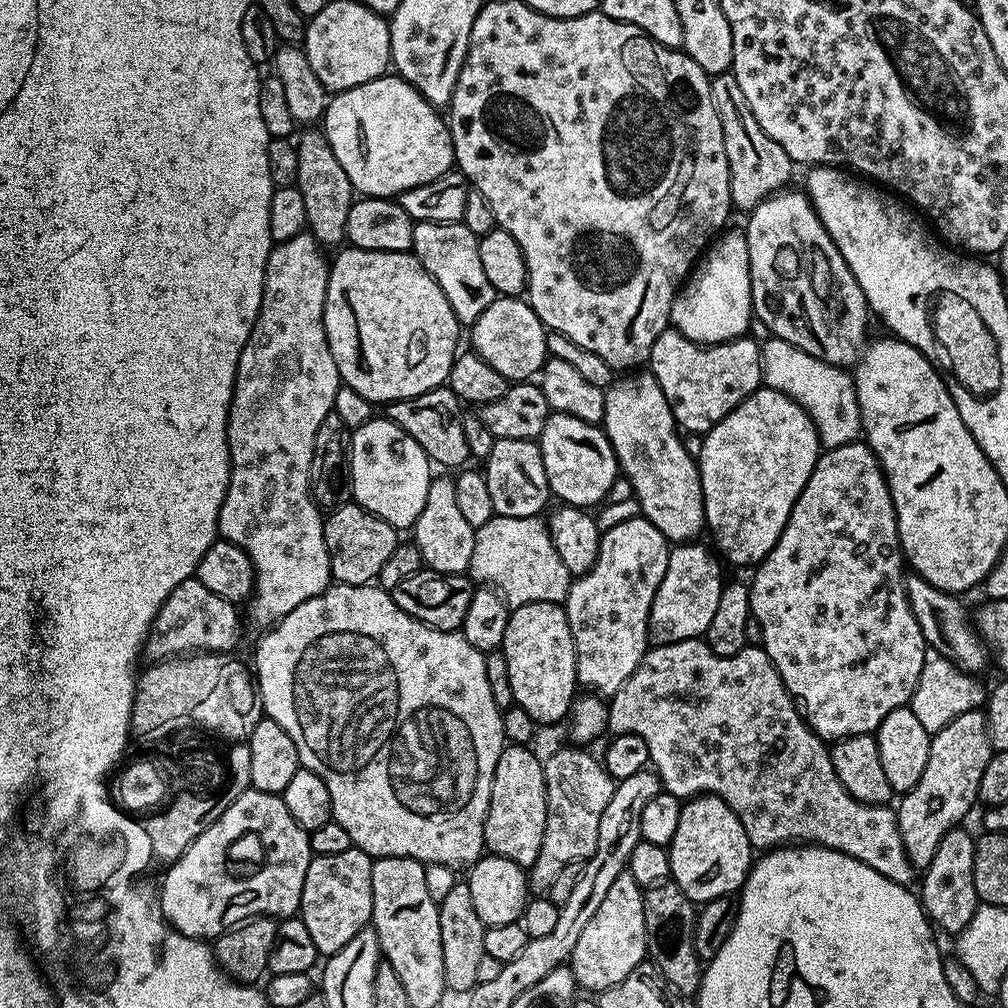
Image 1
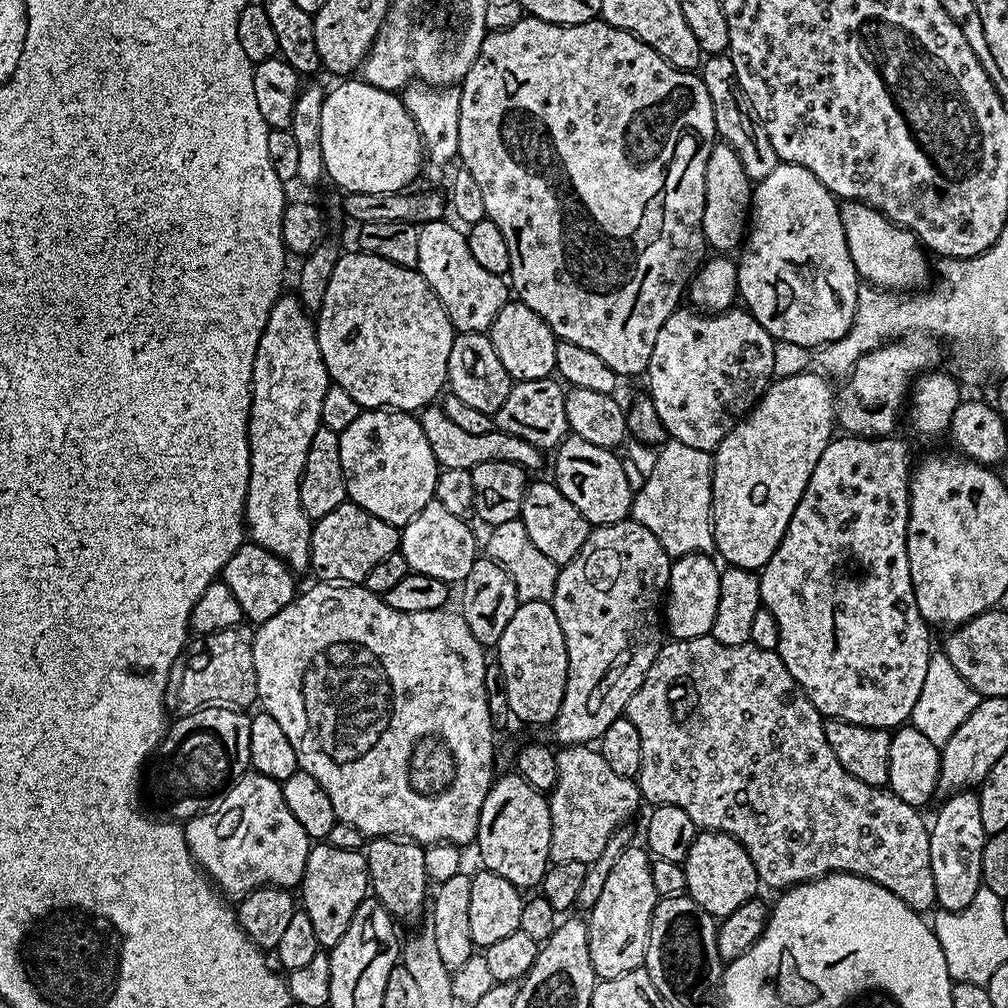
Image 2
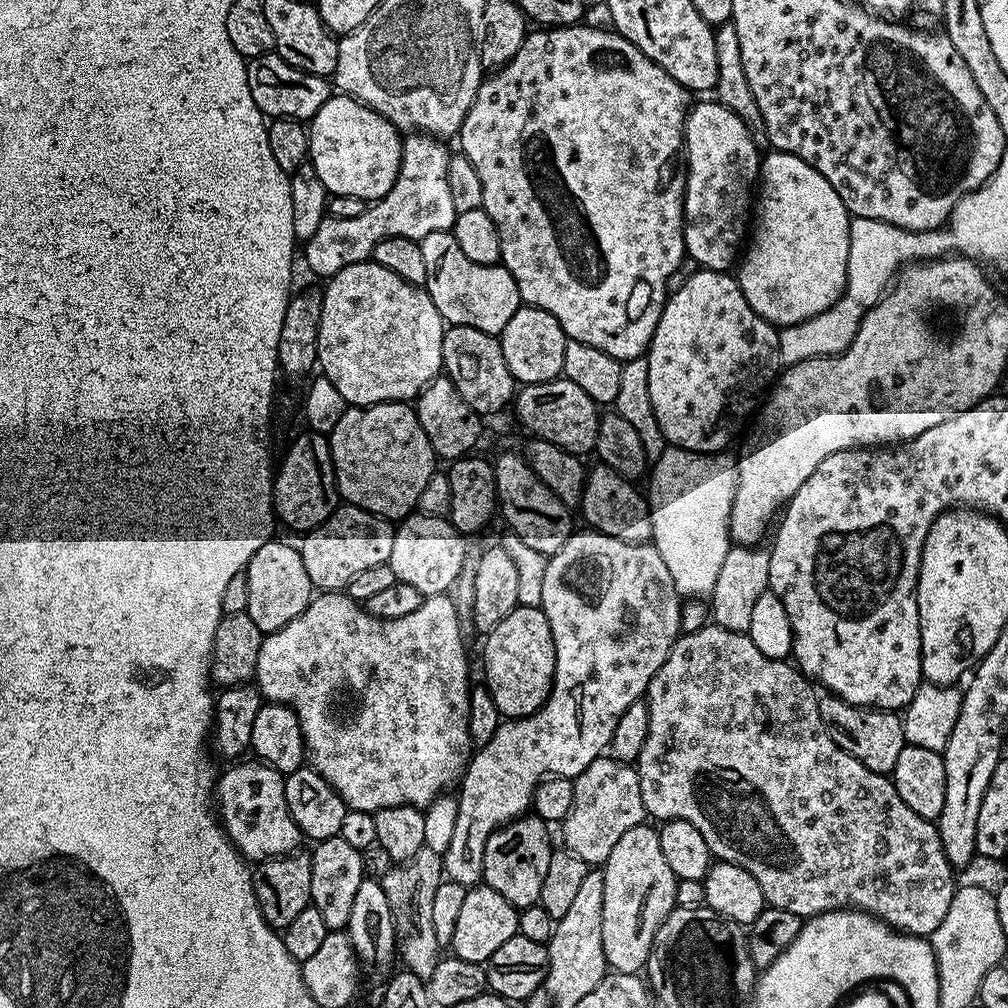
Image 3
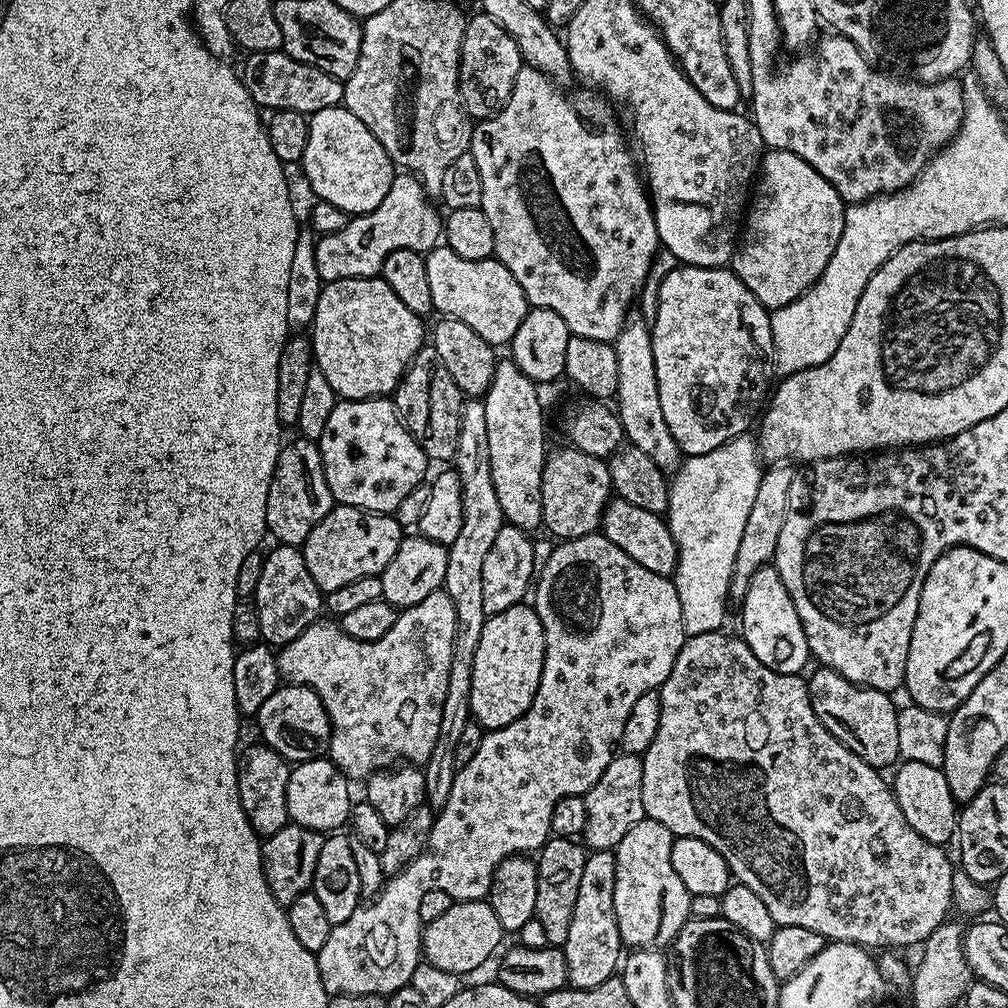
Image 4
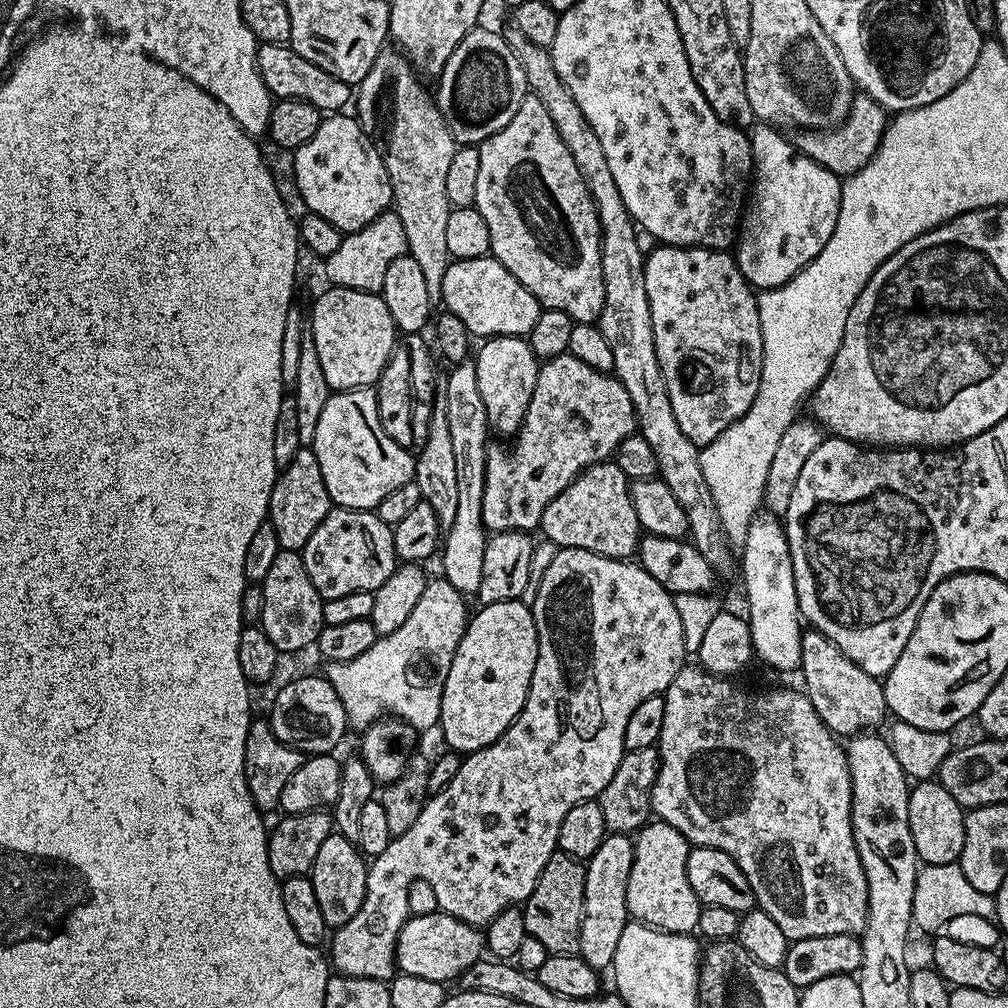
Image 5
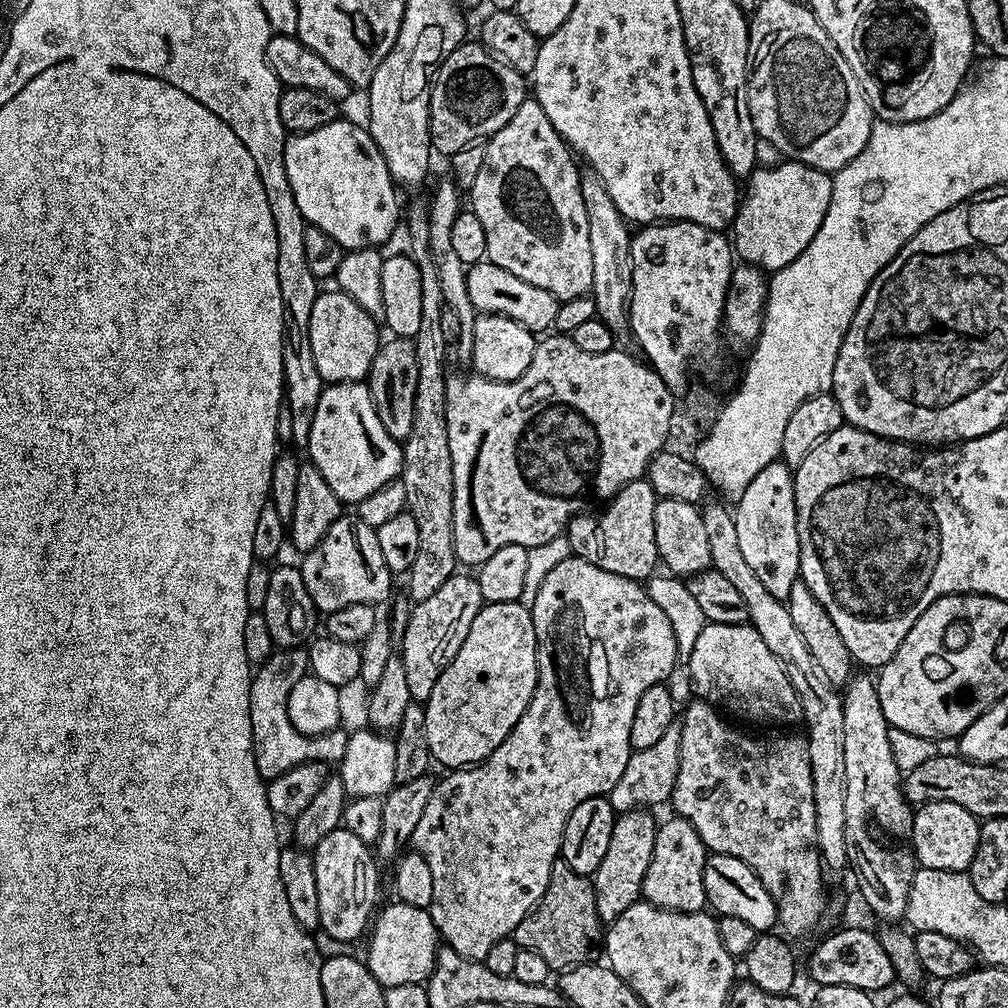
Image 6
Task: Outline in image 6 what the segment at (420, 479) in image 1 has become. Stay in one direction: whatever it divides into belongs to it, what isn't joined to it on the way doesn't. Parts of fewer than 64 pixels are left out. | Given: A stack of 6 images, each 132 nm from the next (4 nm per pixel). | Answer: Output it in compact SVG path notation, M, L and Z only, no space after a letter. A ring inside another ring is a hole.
M367 383L328 384L318 398L306 449L310 463L326 478L326 486L345 505L355 506L374 490L401 475L404 454L401 445L382 426Z

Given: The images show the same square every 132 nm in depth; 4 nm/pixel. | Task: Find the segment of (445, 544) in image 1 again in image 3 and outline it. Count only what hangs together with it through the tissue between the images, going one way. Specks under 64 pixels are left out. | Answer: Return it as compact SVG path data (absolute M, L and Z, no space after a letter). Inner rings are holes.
M405 516L395 525L395 530L394 550L390 550L388 565L397 581L414 586L425 598L445 595L470 555L469 541L453 526L451 519L443 516Z

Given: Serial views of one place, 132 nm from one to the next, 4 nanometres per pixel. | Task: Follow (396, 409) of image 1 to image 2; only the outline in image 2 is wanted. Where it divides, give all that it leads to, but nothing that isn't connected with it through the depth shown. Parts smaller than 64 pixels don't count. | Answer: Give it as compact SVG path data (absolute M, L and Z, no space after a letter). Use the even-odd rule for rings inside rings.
M433 402L426 408L419 409L418 419L426 434L426 442L430 442L430 450L434 450L434 458L441 468L471 469L482 462L514 462L525 470L533 470L540 464L541 449L530 446L523 438L514 438L514 434L497 432L486 434L470 434L461 430L450 418L446 418L443 407Z

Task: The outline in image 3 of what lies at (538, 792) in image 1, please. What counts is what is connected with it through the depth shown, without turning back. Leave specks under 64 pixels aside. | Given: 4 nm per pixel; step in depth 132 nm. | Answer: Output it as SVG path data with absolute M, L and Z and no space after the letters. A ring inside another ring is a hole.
M526 814L504 825L487 839L483 851L483 883L506 898L518 910L539 903L543 879L554 851L547 821Z

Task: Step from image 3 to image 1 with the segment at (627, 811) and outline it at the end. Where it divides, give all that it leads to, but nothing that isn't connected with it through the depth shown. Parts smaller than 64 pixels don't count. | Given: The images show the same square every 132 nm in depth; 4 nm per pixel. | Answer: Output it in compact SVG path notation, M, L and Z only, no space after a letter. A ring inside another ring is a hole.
M580 746L572 748L560 748L557 752L552 752L543 761L544 777L546 778L546 826L542 835L541 849L538 856L530 867L530 884L533 889L546 890L554 878L558 878L558 873L562 871L562 866L580 864L589 860L598 846L598 822L602 822L602 810L606 810L607 803L610 802L611 795L614 794L617 781L605 770L603 763L596 760Z

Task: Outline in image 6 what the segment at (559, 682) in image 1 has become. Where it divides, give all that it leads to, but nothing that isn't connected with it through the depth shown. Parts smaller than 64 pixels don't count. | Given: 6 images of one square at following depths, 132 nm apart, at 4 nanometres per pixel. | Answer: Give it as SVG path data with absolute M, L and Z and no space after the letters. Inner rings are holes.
M514 600L485 603L470 626L470 634L466 634L466 642L458 646L458 654L454 654L446 670L442 670L438 682L434 682L430 698L423 705L431 759L437 765L445 764L448 770L467 768L487 760L488 755L508 737L510 730L514 730L518 718L522 718L536 689L536 677L536 635L531 611Z

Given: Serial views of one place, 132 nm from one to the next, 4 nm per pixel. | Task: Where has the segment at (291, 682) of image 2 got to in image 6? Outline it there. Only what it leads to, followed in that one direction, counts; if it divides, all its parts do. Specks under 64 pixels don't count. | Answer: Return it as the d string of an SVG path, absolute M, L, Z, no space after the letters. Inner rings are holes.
M454 574L446 578L446 582L442 582L442 586L434 590L434 594L430 594L430 598L419 601L411 609L408 629L402 637L402 655L406 666L406 682L410 682L413 701L428 701L434 690L434 682L438 682L442 670L446 670L454 654L458 654L458 646L466 642L466 634L470 634L474 618L478 618L480 609L486 603L475 575L460 575Z

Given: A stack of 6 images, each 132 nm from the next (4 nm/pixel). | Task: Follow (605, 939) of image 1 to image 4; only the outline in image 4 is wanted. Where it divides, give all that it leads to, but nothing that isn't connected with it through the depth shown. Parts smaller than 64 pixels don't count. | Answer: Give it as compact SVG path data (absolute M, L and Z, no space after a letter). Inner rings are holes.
M645 818L626 830L622 842L618 842L614 850L614 918L618 918L621 945L629 949L660 950L671 945L692 916L690 902L693 896L686 890L686 886L682 886L682 878L678 878L674 866L670 866L673 839L672 832L666 830L662 822Z

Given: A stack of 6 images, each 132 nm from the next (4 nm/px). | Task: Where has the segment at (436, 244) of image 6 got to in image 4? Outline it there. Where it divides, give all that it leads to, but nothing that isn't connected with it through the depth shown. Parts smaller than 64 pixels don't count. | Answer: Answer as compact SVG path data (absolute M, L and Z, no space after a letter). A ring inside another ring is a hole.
M468 398L464 401L462 410L462 426L458 434L458 450L454 461L454 470L462 482L462 530L452 544L447 545L448 561L446 562L446 578L443 591L447 592L450 602L454 602L454 650L450 658L450 682L446 682L446 702L442 706L442 726L438 734L438 742L434 742L434 750L430 758L424 761L424 798L433 809L444 807L446 798L450 798L450 786L454 786L454 778L458 771L454 762L454 750L458 747L458 737L462 730L470 723L470 678L474 670L474 654L478 654L478 642L482 638L482 626L488 620L486 610L482 607L482 565L498 530L502 530L506 523L502 514L502 506L498 506L498 494L494 494L494 482L490 478L490 446L486 442L486 410L483 399Z

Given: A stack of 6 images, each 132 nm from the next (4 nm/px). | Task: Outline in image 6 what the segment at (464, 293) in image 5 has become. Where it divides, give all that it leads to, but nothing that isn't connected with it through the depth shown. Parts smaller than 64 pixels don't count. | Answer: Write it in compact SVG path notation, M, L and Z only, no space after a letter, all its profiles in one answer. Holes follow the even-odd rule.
M487 262L473 264L468 268L466 294L470 294L470 302L477 313L514 318L514 322L526 326L534 334L547 333L555 325L560 305L550 290L538 290L538 286L522 282L522 278L510 274L510 270L502 270L502 266Z

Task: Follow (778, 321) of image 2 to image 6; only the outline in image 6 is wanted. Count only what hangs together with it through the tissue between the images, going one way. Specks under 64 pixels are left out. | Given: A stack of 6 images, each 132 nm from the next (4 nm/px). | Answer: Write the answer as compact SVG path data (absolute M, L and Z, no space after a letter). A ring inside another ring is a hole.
M784 160L773 168L758 166L747 177L748 197L739 201L730 225L730 243L743 263L771 274L790 266L810 238L818 234L826 210L830 210L832 176L797 160Z

